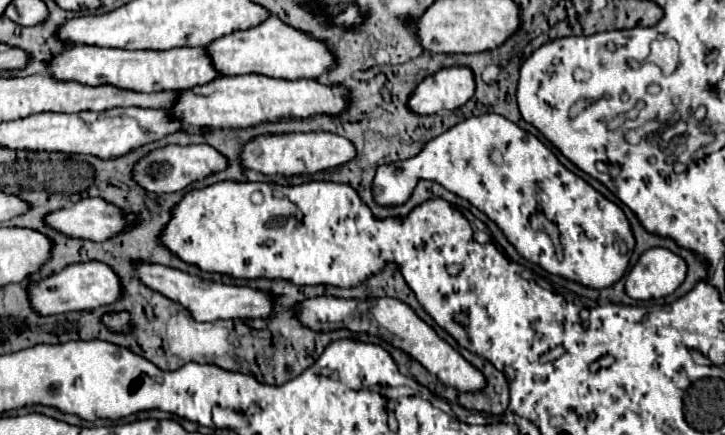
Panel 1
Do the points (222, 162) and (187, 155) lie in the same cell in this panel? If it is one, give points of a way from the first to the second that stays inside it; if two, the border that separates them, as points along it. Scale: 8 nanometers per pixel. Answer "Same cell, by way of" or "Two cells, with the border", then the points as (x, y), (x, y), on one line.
Same cell, by way of (205, 154)

